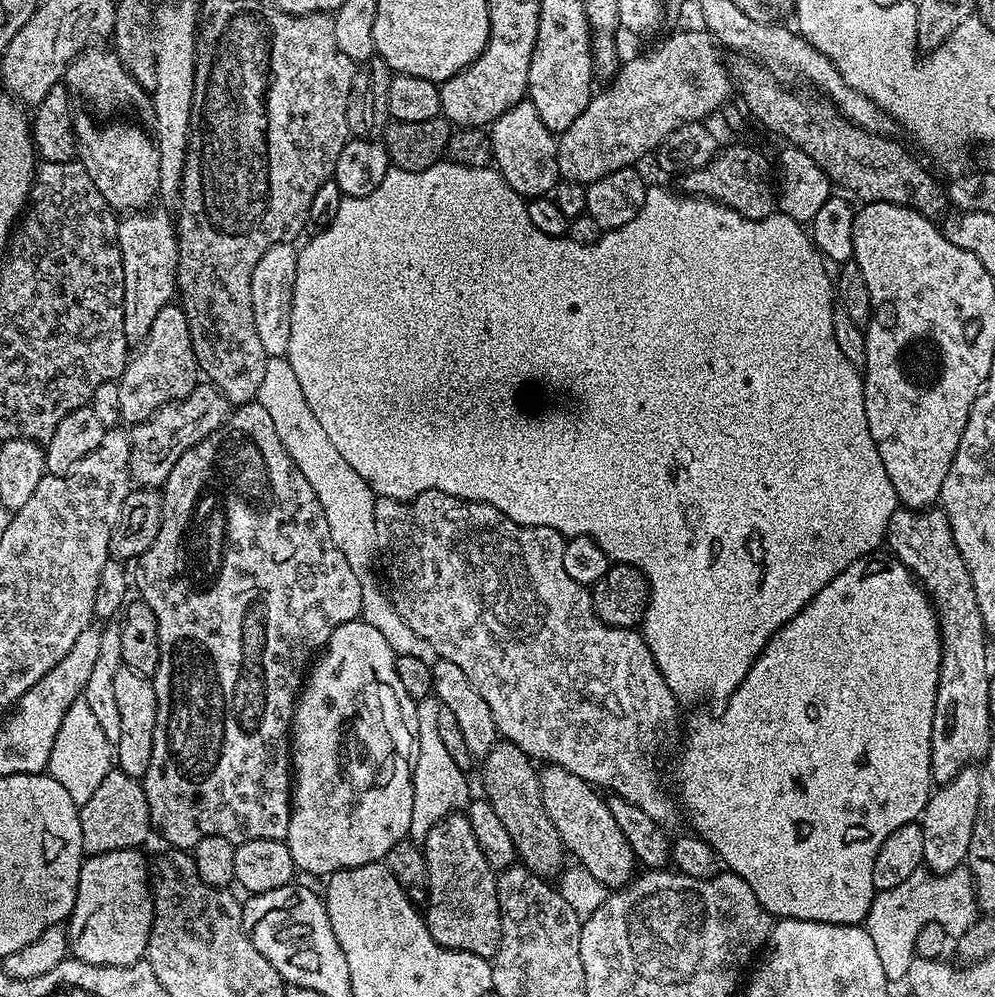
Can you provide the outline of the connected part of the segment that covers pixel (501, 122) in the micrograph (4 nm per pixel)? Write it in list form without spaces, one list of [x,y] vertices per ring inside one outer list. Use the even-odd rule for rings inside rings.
[[[520,101],[490,126],[493,163],[500,176],[525,200],[549,195],[560,175],[557,170],[557,137],[542,123],[532,103]]]

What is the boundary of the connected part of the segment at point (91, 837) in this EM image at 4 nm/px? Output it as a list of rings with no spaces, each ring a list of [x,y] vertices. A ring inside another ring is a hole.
[[[113,768],[106,774],[90,801],[79,809],[82,844],[87,855],[104,855],[139,847],[149,832],[152,832],[149,804],[146,802],[143,785],[119,768]]]

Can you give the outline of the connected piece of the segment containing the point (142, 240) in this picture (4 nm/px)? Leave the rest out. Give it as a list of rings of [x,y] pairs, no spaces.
[[[164,206],[149,207],[125,215],[116,225],[118,246],[122,253],[122,278],[124,279],[124,329],[129,345],[139,345],[158,318],[162,306],[173,303],[177,295],[176,271],[180,261],[180,242],[176,235],[173,217]]]

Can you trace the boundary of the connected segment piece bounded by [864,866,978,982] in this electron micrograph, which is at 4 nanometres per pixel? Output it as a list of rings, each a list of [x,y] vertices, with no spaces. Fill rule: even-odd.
[[[962,866],[949,870],[952,871],[934,876],[921,868],[906,878],[901,885],[873,895],[864,927],[872,938],[874,950],[878,952],[882,970],[889,981],[903,981],[907,977],[910,962],[916,958],[914,939],[923,926],[942,926],[948,936],[955,940],[977,919],[978,905],[971,872]]]

